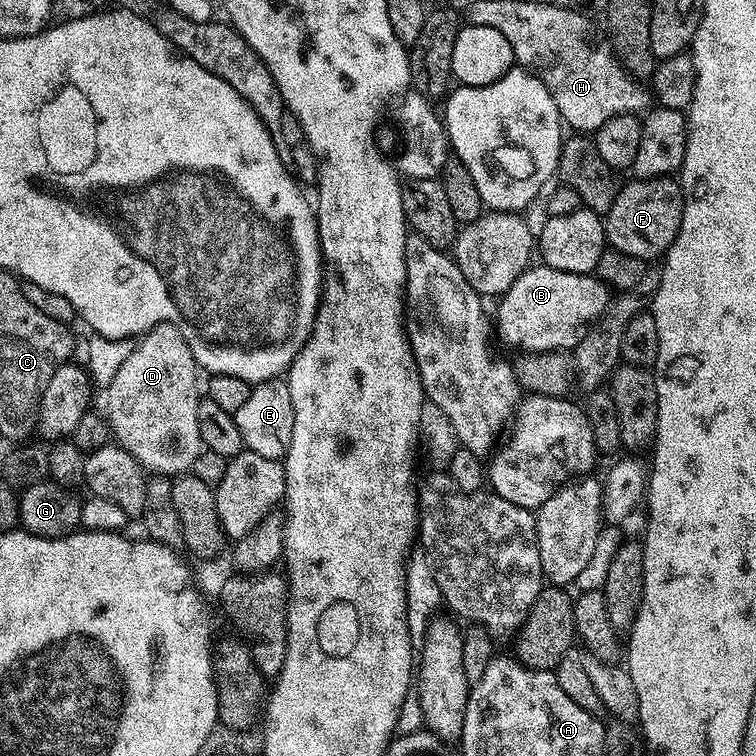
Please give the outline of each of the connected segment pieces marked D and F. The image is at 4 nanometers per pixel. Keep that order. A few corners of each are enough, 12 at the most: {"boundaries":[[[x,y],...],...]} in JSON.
{"boundaries":[[[163,323],[106,389],[111,439],[149,473],[202,450],[198,365]],[[629,179],[603,217],[609,249],[651,262],[680,229],[679,179]]]}

